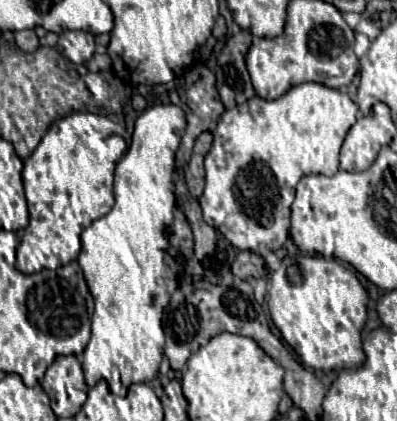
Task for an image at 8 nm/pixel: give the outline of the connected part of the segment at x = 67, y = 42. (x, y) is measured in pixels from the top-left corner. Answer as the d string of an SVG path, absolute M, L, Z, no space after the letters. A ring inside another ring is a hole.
M63 31L57 47L73 63L87 63L95 53L95 39L85 31Z

